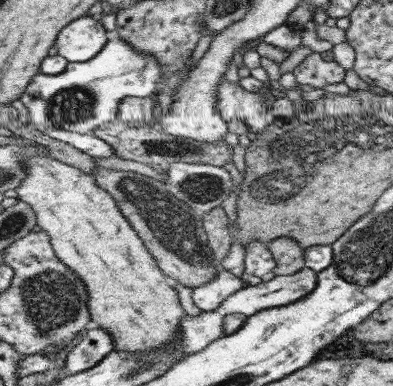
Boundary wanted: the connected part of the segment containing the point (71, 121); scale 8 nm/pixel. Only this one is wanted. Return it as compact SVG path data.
M122 38L108 40L105 48L90 61L72 63L58 75L39 73L21 95L30 109L30 119L94 136L96 127L118 117L118 107L126 97L148 97L160 93L163 65L148 52L138 51Z

